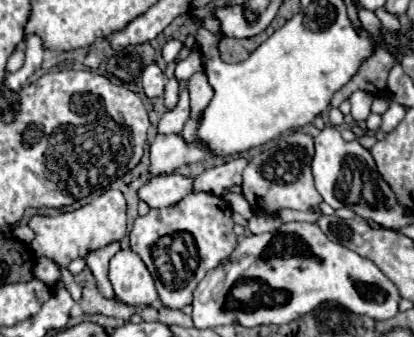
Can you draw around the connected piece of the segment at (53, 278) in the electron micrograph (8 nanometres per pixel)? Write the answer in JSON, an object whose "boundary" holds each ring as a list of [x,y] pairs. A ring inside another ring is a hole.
{"boundary":[[[38,259],[36,267],[34,267],[34,275],[38,279],[42,279],[46,285],[50,287],[60,287],[60,273],[58,273],[58,265],[52,259]]]}

